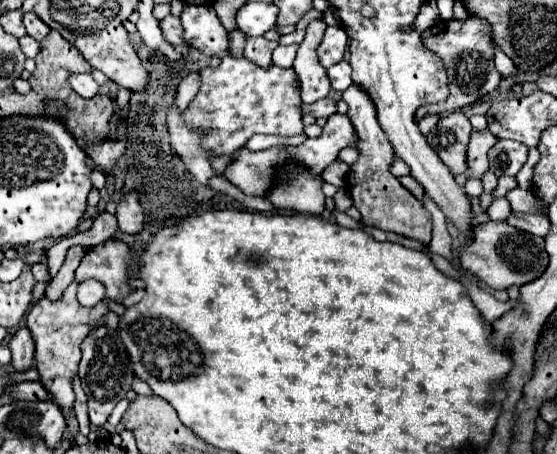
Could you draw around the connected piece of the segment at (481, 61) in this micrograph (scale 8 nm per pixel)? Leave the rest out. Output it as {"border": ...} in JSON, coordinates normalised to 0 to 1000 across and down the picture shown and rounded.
{"border":[[[844,37],[837,46],[815,46],[815,42],[811,46],[786,46],[758,73],[758,90],[768,108],[794,112],[794,134],[801,143],[804,174],[808,174],[808,209],[790,231],[754,236],[750,262],[765,258],[765,253],[801,253],[819,240],[829,240],[833,231],[844,231],[844,227],[865,218],[869,209],[883,205],[898,187],[901,165],[890,161],[890,148],[887,148],[876,68],[880,68],[876,46],[858,42],[858,37]]]}

